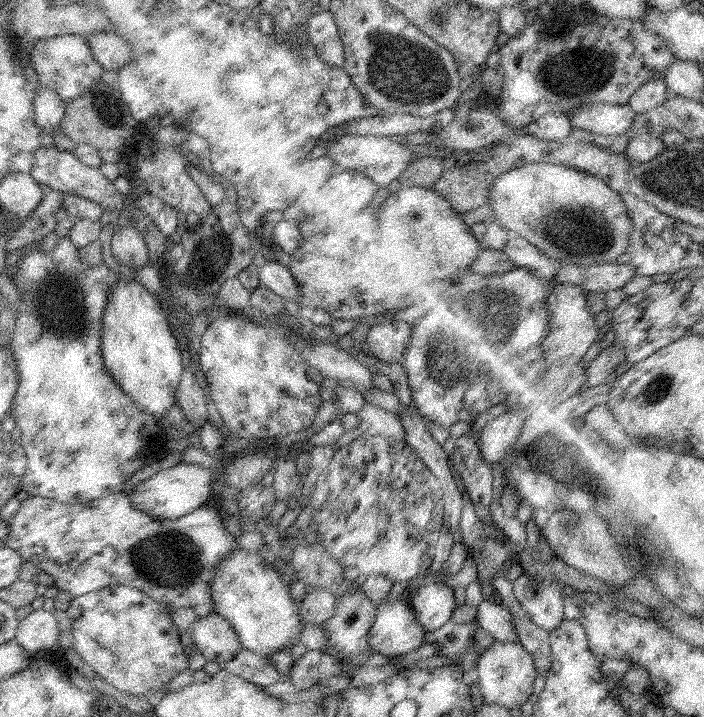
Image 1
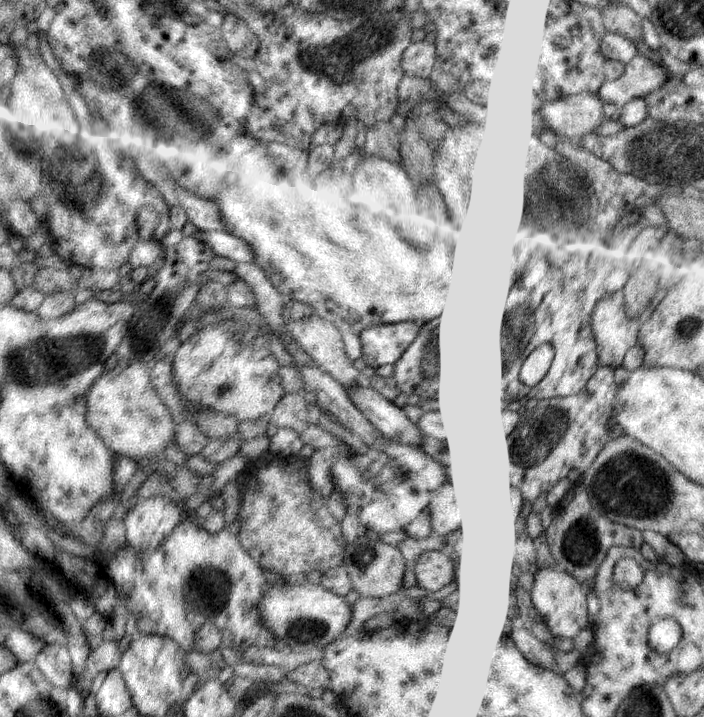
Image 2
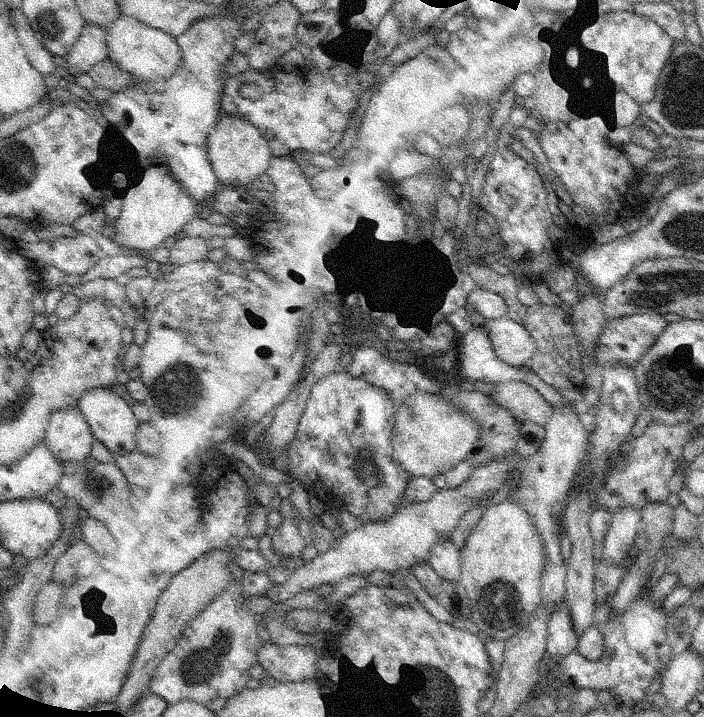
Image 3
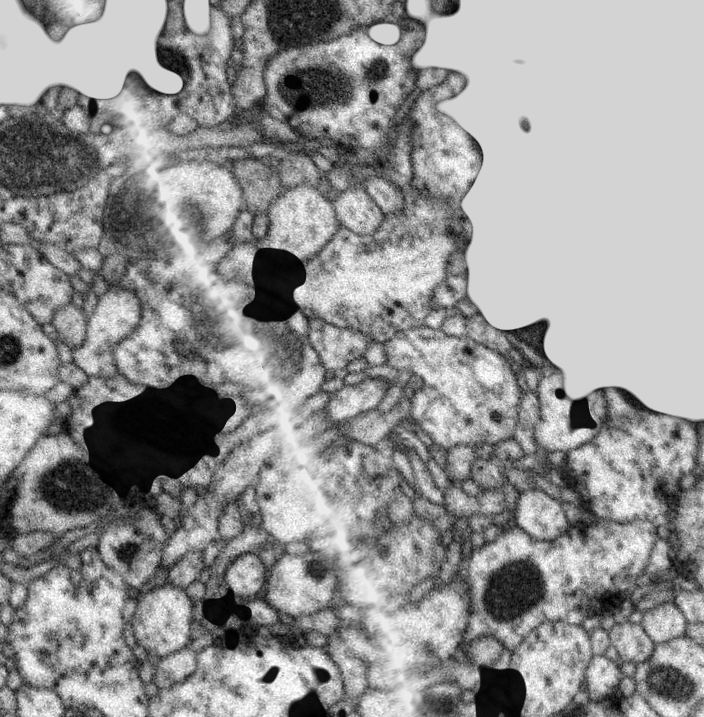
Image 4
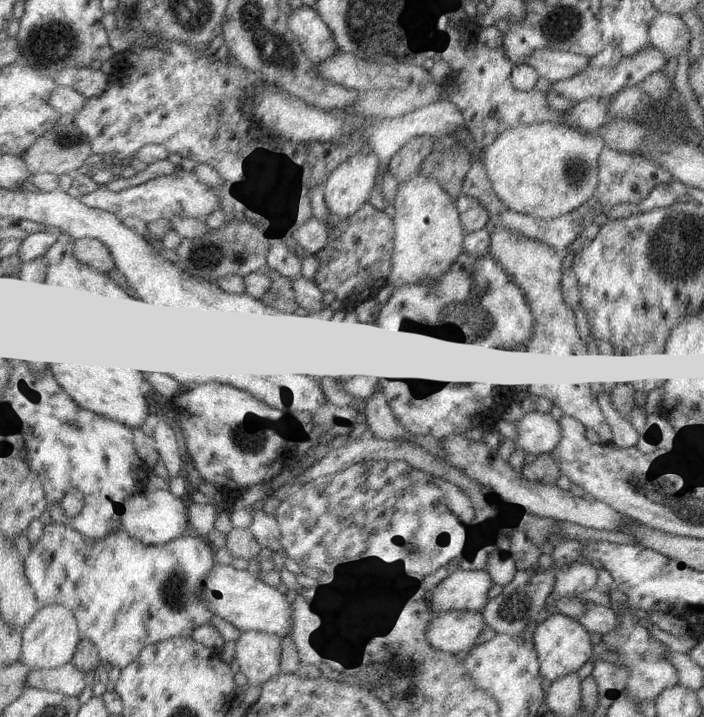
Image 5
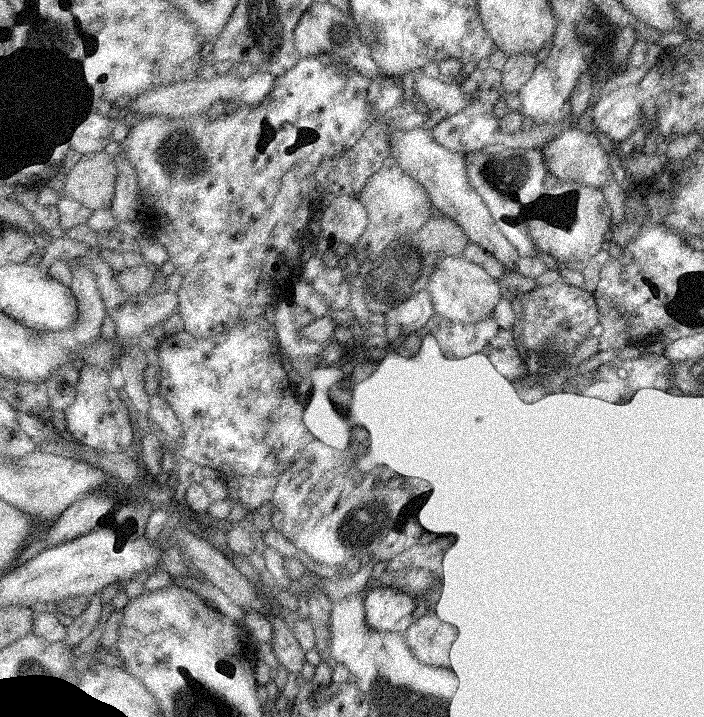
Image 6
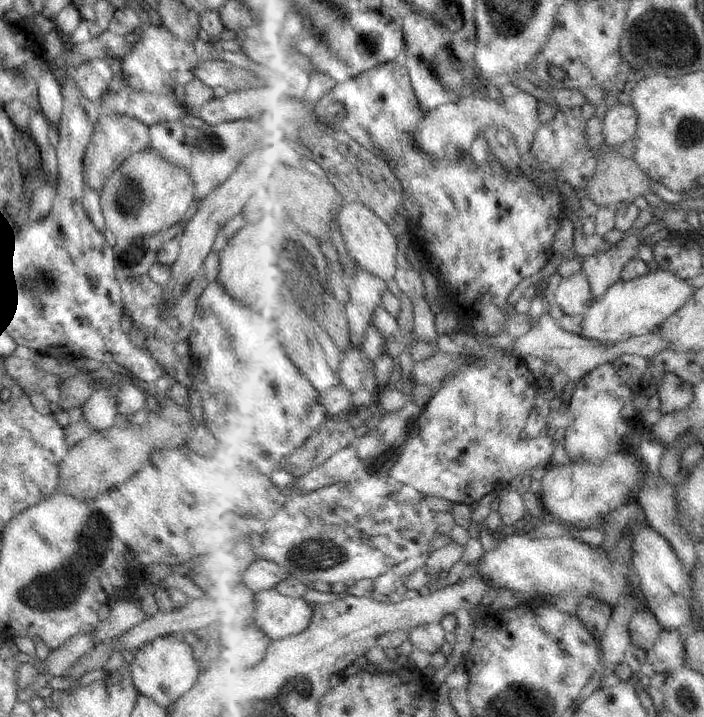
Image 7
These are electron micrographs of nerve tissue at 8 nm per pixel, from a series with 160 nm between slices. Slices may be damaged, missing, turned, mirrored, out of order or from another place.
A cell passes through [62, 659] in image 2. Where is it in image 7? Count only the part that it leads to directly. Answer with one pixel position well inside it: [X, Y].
[664, 591]

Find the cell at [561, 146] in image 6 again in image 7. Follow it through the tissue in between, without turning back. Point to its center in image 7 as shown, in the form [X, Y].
[114, 140]

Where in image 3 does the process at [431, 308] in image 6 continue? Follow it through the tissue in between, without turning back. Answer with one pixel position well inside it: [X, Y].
[400, 382]

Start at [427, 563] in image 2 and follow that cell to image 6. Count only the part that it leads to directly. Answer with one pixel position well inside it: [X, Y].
[386, 610]

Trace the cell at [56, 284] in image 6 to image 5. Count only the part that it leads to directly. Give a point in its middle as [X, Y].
[104, 381]

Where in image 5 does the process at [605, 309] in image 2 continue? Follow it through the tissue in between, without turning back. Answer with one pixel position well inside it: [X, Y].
[557, 345]

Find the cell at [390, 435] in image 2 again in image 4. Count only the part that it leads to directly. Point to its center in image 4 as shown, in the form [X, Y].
[350, 402]

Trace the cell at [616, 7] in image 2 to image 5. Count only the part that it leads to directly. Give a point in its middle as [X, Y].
[668, 33]

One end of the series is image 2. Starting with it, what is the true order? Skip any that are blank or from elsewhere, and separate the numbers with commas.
2, 4, 1, 5, 3, 7, 6

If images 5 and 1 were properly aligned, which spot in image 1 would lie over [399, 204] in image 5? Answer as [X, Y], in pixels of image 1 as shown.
[399, 224]

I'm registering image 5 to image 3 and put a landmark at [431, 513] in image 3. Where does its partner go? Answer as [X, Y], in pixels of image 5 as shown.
[502, 244]

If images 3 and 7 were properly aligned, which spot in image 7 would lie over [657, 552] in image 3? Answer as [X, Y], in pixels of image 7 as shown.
[180, 28]

